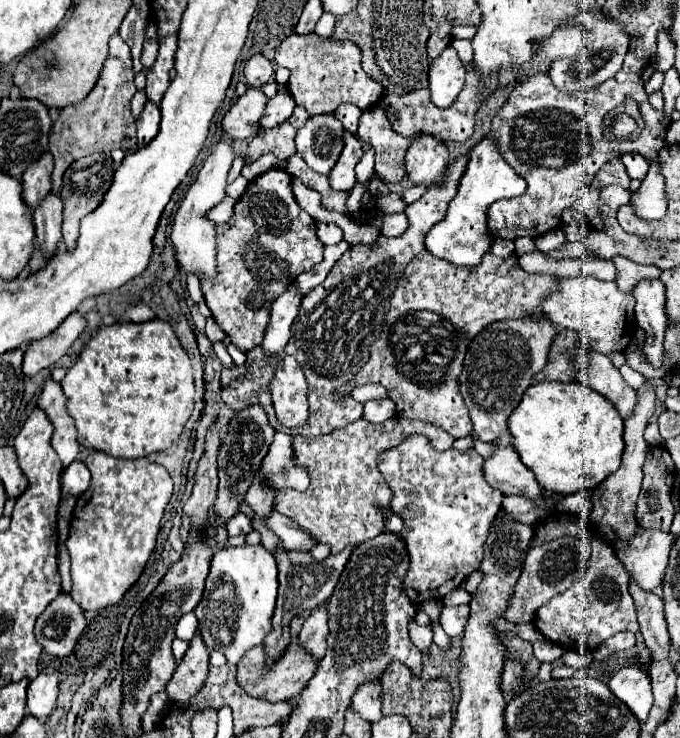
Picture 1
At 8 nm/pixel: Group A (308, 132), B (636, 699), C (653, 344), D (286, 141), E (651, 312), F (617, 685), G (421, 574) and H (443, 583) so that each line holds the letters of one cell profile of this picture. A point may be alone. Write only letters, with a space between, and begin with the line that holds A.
A
B F
C E
D
G H

